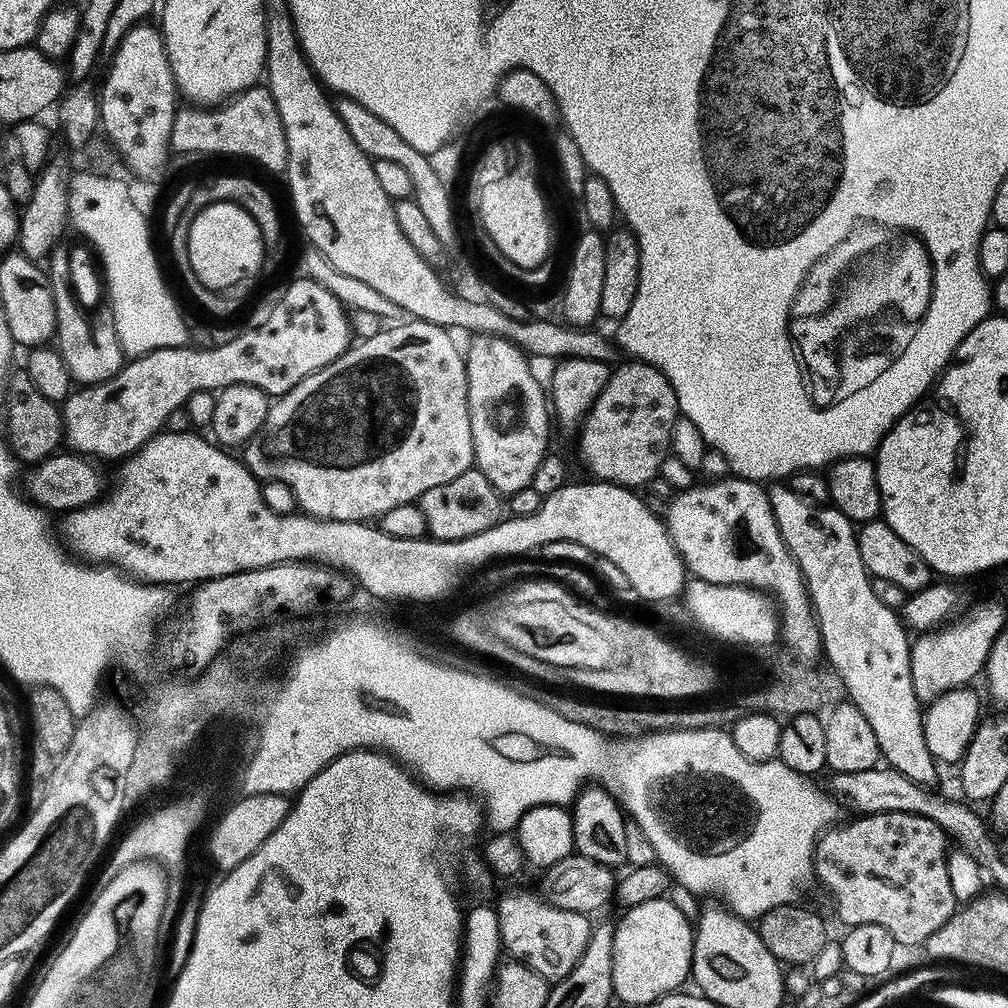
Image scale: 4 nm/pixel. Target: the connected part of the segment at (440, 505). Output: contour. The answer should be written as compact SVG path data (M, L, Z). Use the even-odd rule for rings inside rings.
M471 468L442 486L436 486L420 496L419 508L426 520L429 535L441 543L465 540L486 529L495 527L503 515L501 497L493 489L485 474Z

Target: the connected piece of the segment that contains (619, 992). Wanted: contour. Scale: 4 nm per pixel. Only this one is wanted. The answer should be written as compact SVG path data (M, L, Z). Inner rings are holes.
M671 899L644 901L627 909L612 934L612 990L624 1004L650 1006L661 996L677 991L692 971L694 924Z

